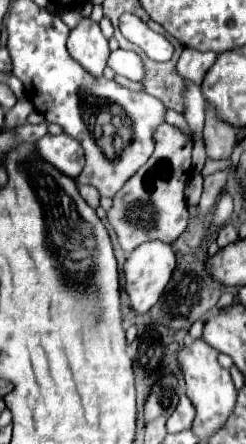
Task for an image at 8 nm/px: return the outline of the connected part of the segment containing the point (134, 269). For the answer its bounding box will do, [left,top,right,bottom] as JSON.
[123,240,175,314]

